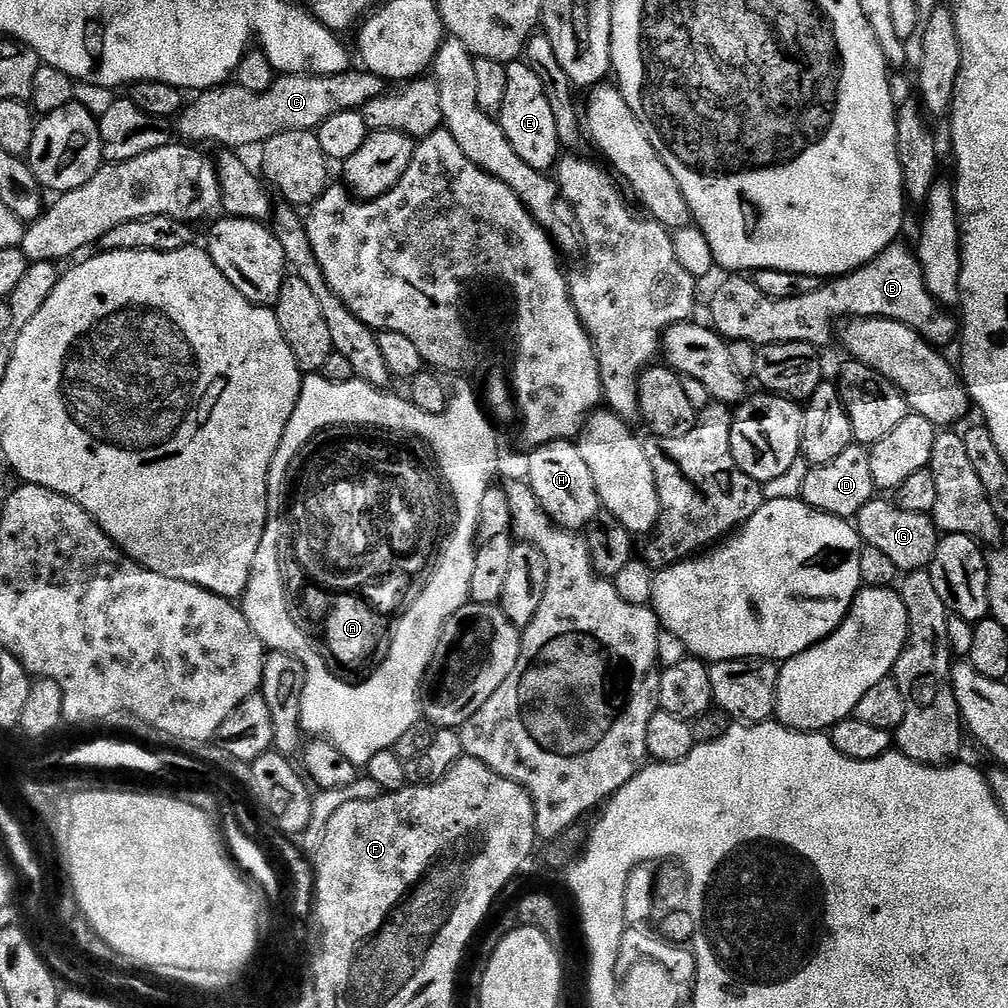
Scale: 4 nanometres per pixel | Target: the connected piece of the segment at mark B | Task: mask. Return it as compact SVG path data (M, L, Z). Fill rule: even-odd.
M900 243L886 246L886 250L878 253L868 264L825 283L828 284L825 288L816 288L801 296L788 296L785 300L764 296L763 290L743 275L729 275L729 280L722 281L712 296L711 327L728 342L741 340L754 346L802 342L823 346L828 340L828 320L835 316L877 316L910 326L933 346L948 344L951 340L953 343L958 336L957 317L947 316L944 313L947 311L929 295L915 251Z

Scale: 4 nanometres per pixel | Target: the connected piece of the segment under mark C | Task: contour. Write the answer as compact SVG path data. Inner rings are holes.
M349 70L334 76L284 74L261 93L241 86L217 86L204 90L189 108L187 105L183 109L179 117L180 128L189 136L189 141L209 140L212 144L229 144L232 150L252 144L261 145L282 132L313 131L334 113L357 111L374 97L384 94L386 84L381 77L359 71Z

